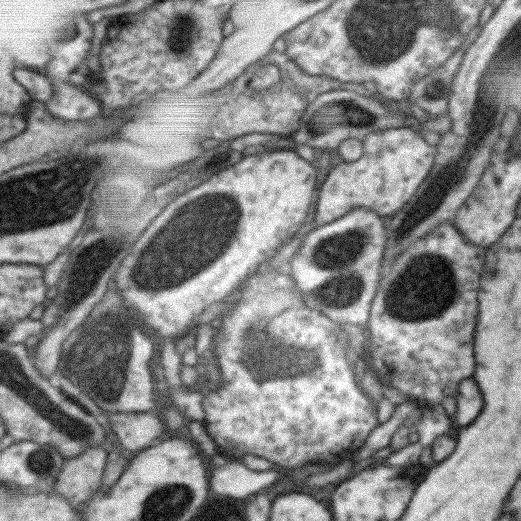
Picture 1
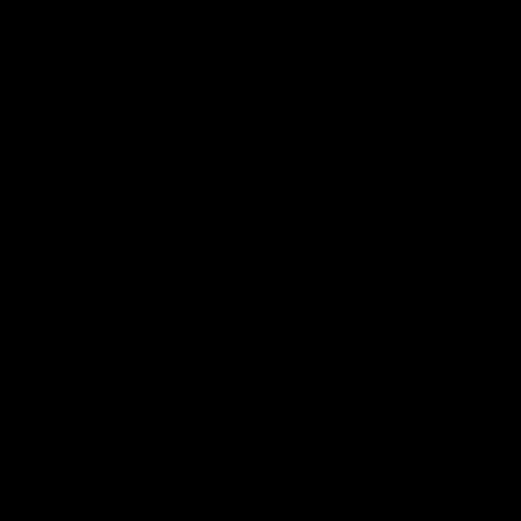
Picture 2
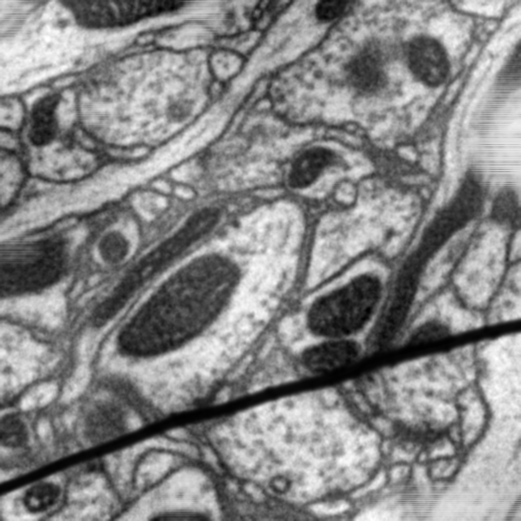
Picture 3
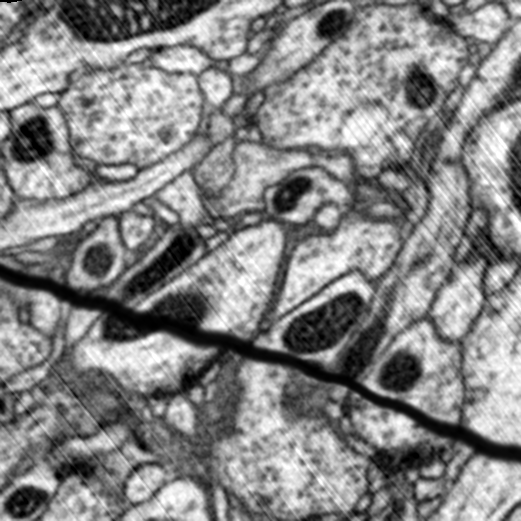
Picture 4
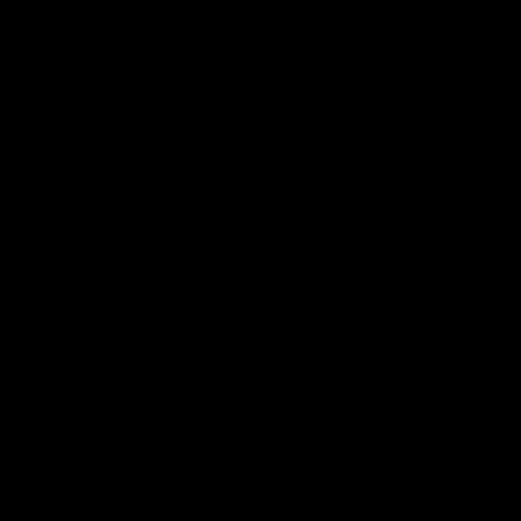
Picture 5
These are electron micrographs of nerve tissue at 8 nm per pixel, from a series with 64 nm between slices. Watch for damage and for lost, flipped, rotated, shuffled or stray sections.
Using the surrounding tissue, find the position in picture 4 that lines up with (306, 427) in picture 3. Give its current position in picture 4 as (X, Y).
(292, 448)

